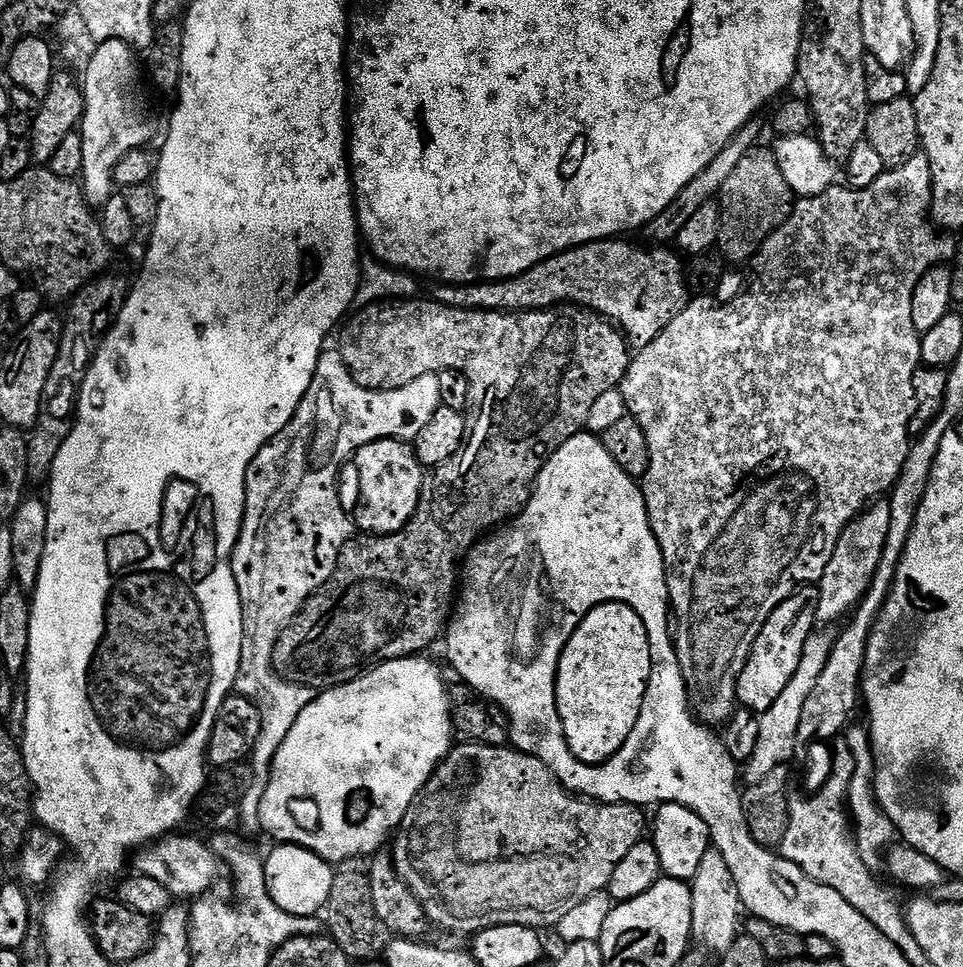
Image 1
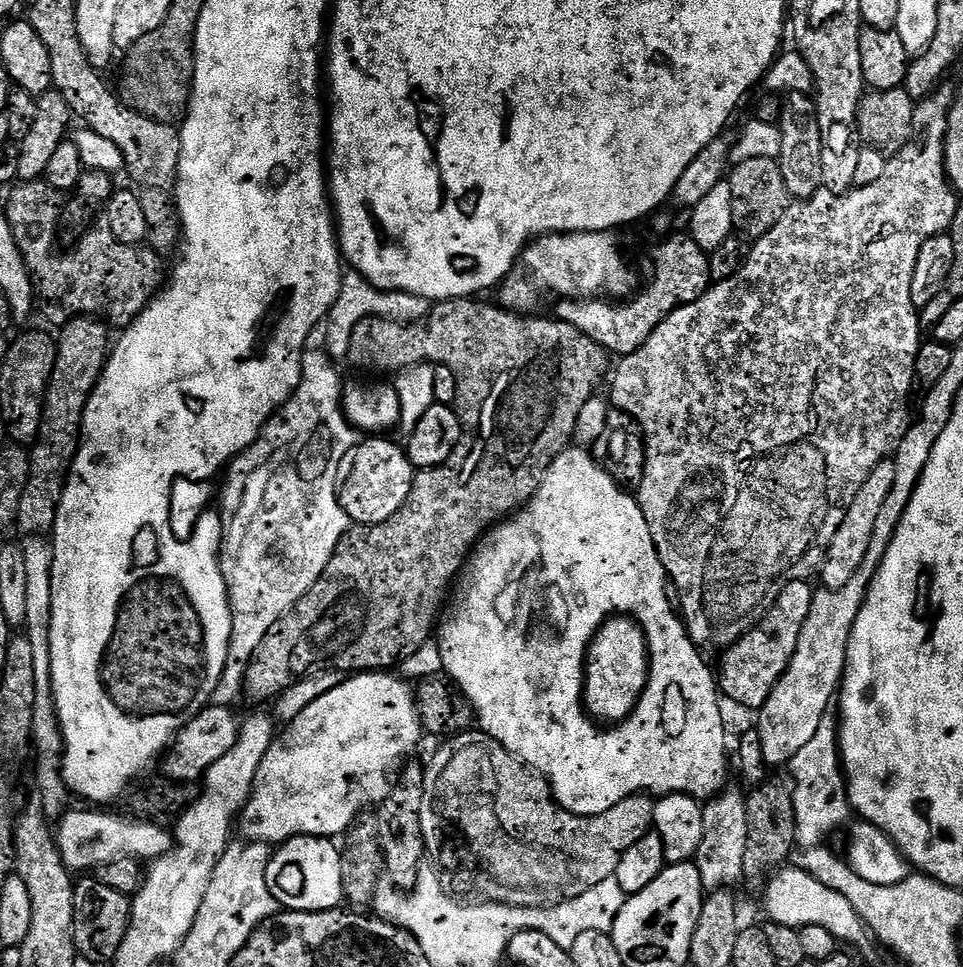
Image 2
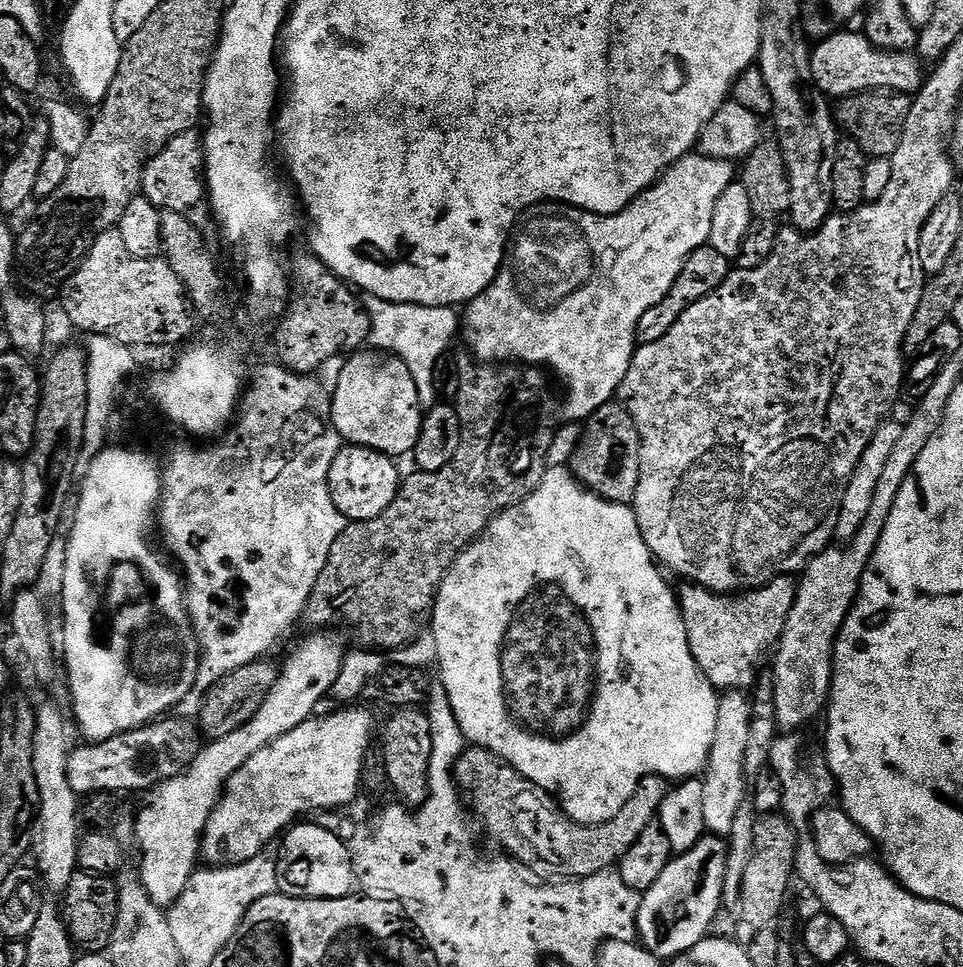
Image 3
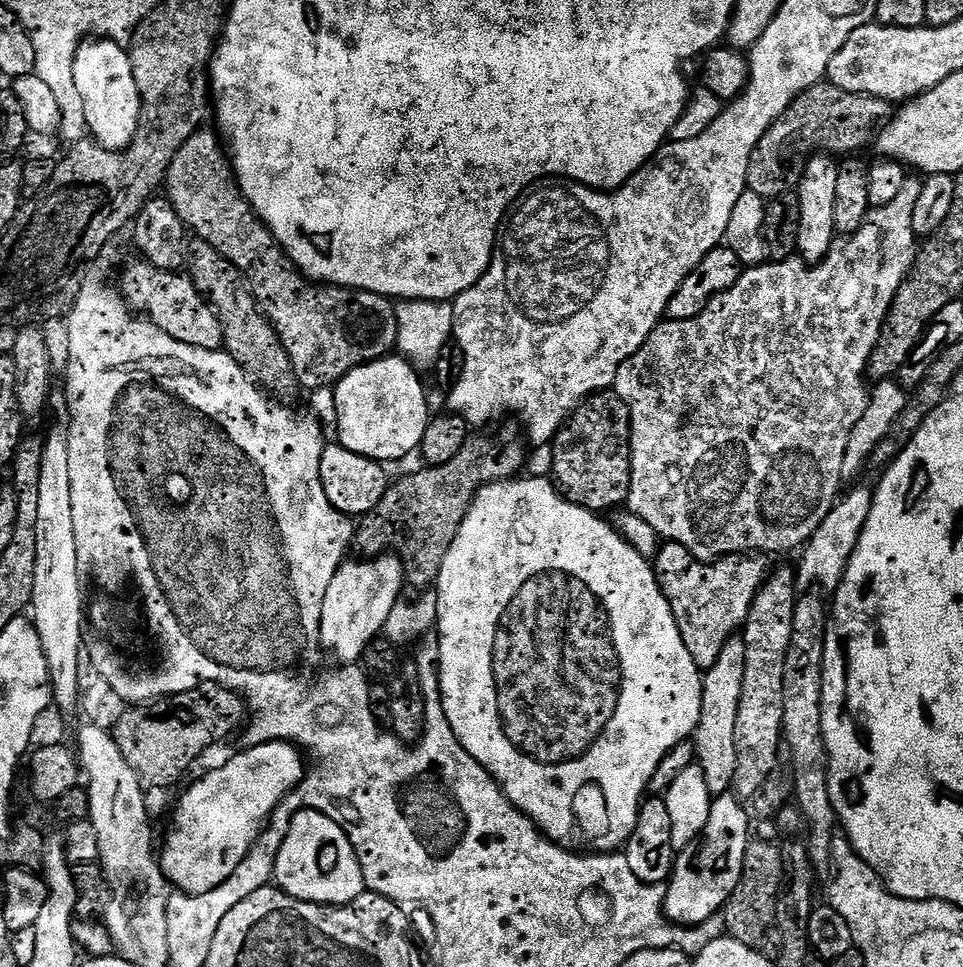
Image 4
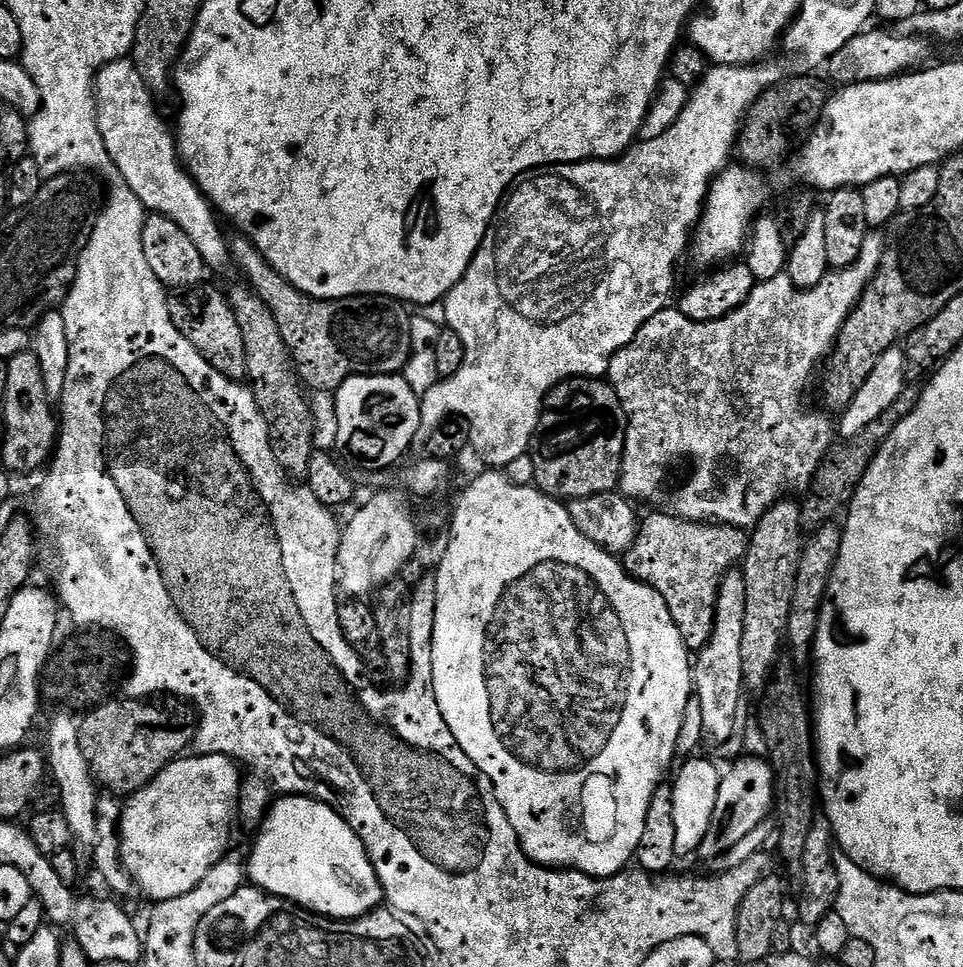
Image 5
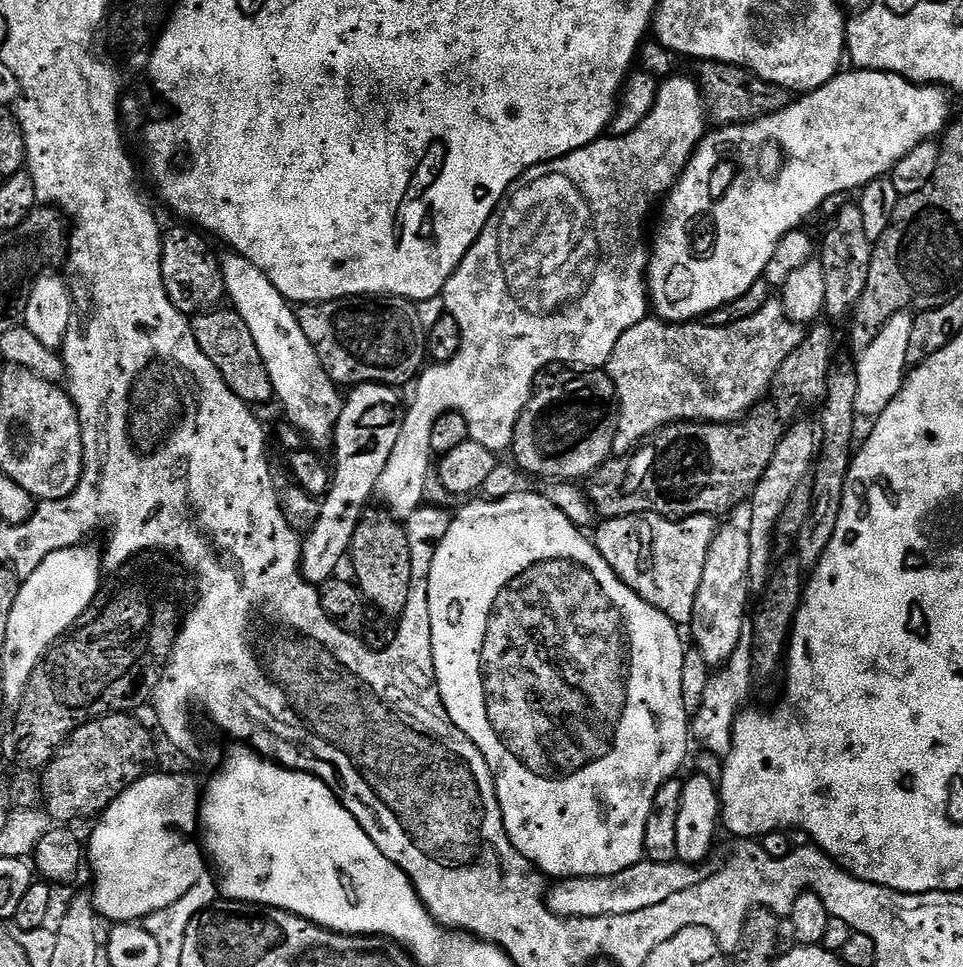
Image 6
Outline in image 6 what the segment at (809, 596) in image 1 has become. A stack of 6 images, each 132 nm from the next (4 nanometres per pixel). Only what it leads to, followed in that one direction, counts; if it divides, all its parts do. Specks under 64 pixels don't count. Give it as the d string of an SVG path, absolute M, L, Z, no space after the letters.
M636 513L605 519L595 529L594 543L614 574L618 574L620 581L630 586L634 594L662 610L676 625L688 626L692 622L698 586L702 586L702 570L706 570L706 558L718 531L716 523L710 516L669 520L654 513Z

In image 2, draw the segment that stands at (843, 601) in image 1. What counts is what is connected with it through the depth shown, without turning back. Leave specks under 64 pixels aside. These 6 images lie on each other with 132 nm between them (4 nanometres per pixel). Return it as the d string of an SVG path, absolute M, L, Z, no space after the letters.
M895 459L883 460L879 466L866 478L862 490L858 490L858 495L854 502L846 510L846 518L842 526L838 526L838 534L834 542L828 548L828 557L824 560L824 567L820 569L818 576L825 588L841 588L858 574L858 568L862 562L866 562L868 551L870 550L871 539L874 538L874 526L878 523L878 514L882 511L882 506L886 503L886 498L890 495L890 489L894 487L894 470L896 469Z

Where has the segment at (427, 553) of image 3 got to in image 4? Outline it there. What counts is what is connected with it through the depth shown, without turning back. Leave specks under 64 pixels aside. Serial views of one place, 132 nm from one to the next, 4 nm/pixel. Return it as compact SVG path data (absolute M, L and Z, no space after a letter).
M519 427L500 428L493 436L469 435L467 442L442 466L421 467L421 472L412 472L400 481L389 483L386 494L382 494L382 502L374 506L359 521L354 532L355 547L360 547L359 555L364 558L395 554L404 567L404 574L409 585L416 590L424 590L435 585L438 574L442 570L442 562L478 494L487 484L499 480L510 480L519 477L526 468L526 444L522 439Z

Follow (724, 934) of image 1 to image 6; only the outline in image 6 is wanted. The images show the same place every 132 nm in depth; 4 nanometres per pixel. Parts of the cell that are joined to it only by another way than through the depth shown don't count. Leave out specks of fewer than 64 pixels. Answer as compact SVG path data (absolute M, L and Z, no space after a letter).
M721 527L716 533L714 542L710 546L710 554L706 558L706 570L702 570L702 586L698 586L698 598L694 602L694 614L690 631L694 639L694 646L699 649L702 658L706 658L709 666L723 666L738 646L739 635L742 634L742 626L746 621L744 611L748 608L748 596L750 597L750 585L748 571L750 570L750 542L747 531L740 528Z

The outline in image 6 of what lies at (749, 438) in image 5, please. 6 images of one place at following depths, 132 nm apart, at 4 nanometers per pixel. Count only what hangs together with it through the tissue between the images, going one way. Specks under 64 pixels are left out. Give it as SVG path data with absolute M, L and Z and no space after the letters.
M776 298L768 300L758 314L750 314L750 318L742 318L742 322L725 328L711 328L707 322L669 324L659 318L646 318L638 322L638 326L630 326L630 330L618 338L618 346L614 346L614 354L610 354L606 365L620 403L613 453L627 457L658 429L680 420L727 424L744 419L765 399L774 374L778 374L778 366L786 362L786 357L803 342L805 335L805 329L789 318Z

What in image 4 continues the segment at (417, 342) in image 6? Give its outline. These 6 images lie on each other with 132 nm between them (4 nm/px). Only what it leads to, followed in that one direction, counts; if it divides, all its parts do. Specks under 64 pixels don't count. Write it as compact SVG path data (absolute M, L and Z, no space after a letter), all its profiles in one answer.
M197 130L190 138L186 138L186 142L178 150L178 154L174 154L174 162L170 162L168 174L166 177L166 198L174 206L174 210L179 214L184 222L185 229L196 231L195 235L201 240L205 240L210 246L214 246L214 250L218 250L218 254L222 254L222 258L229 260L239 272L244 275L244 283L248 285L253 296L256 297L256 303L260 305L261 312L264 313L266 319L272 323L272 328L278 334L278 338L282 342L282 346L286 350L286 354L290 354L290 362L294 366L294 374L296 375L296 383L301 389L313 390L315 388L331 388L340 383L340 379L347 373L353 372L358 366L369 364L375 360L381 360L383 356L389 355L397 347L396 339L398 338L398 318L395 317L396 304L389 297L379 296L377 292L361 292L355 288L338 288L335 284L326 284L323 282L309 282L298 271L295 264L288 259L284 249L276 243L274 234L262 221L259 216L252 211L248 200L236 184L236 173L233 172L229 157L226 155L225 149L222 147L222 141L215 131L204 132L205 130Z

